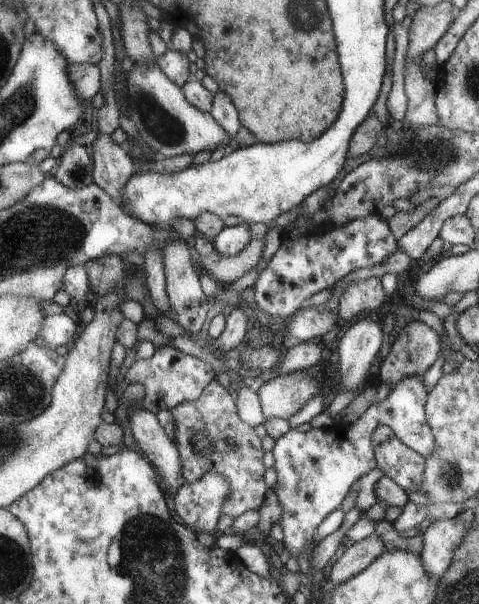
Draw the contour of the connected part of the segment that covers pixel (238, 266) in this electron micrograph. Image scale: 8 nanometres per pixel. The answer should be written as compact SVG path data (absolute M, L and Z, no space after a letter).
M264 238L251 239L242 252L232 257L221 256L216 250L210 255L196 257L196 270L211 273L219 280L221 286L226 288L256 267L262 259L264 242Z

